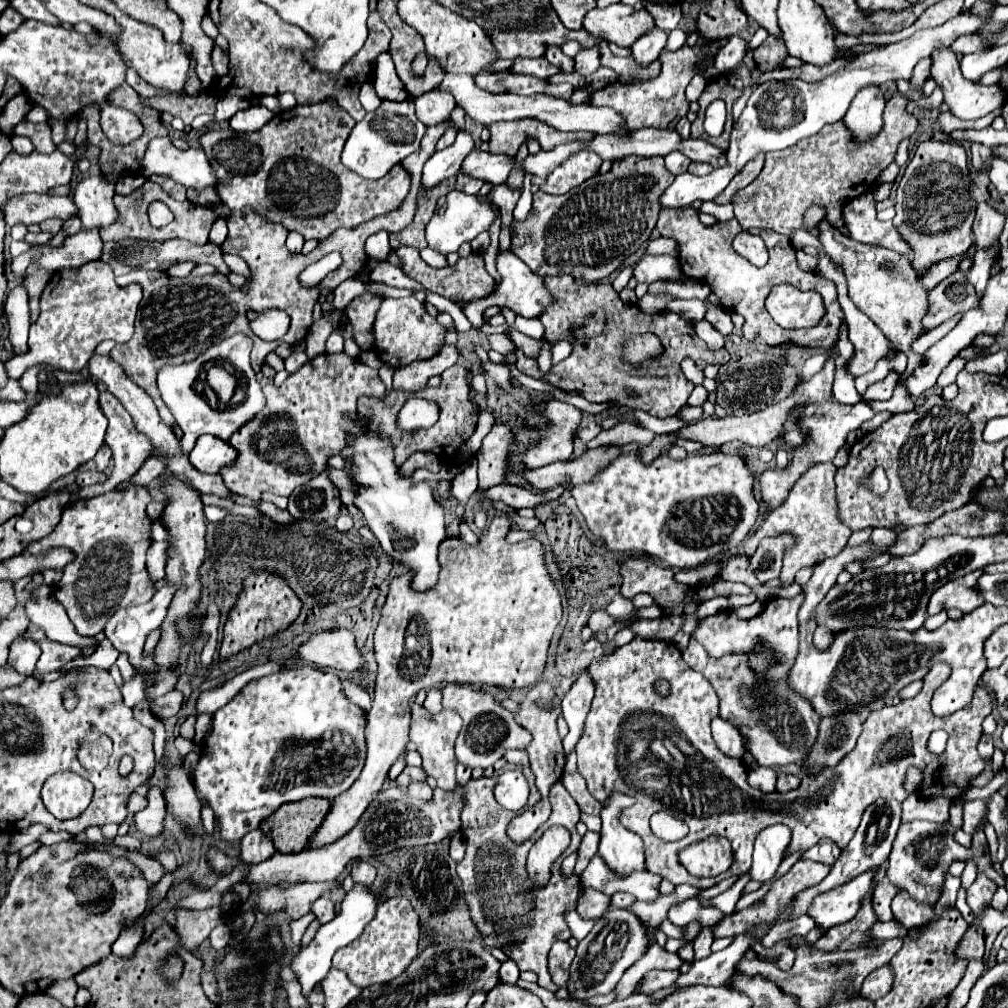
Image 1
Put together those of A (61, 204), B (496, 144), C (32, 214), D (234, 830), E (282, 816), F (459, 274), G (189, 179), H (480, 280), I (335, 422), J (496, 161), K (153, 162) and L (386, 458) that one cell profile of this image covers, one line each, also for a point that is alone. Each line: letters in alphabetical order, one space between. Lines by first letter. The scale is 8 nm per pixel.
A C
B
D
E
F H
G K
I
J
L

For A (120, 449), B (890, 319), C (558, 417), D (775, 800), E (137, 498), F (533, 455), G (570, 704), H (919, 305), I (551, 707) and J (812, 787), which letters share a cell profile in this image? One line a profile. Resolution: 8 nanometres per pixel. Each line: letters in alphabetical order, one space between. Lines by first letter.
A
B H
C F
D J
E
G
I

